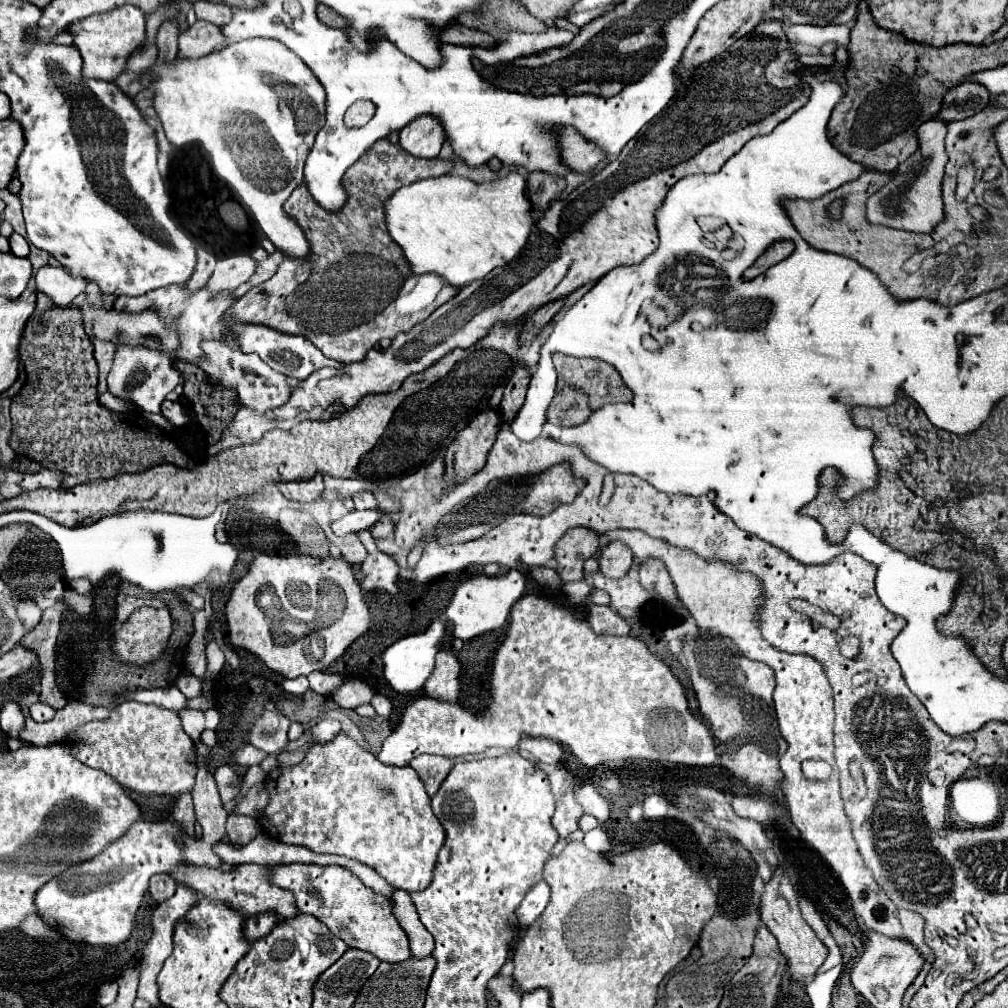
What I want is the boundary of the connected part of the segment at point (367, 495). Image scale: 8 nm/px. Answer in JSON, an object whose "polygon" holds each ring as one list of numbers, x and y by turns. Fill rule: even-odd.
{"polygon":[[357,492,353,496,353,502,355,502,355,508,357,510,377,510,377,500,371,492]]}

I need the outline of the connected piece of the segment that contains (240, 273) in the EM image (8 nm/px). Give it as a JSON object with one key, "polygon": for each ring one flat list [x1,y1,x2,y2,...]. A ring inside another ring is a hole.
{"polygon":[[235,254,223,258,217,262,215,274,209,278,207,288,211,288,211,292,235,290,237,286,247,282,255,270,257,270,257,262,251,258,251,254]]}

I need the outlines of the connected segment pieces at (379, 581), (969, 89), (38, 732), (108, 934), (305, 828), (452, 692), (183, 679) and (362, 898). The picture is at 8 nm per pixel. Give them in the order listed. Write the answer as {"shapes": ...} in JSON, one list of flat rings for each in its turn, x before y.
{"shapes":[[[361,530,357,536,363,542,363,546,369,550,367,560,361,564,361,572,363,572,361,588,363,590,373,590,373,588,387,590,387,588,395,586,397,576,399,576,399,568,397,568,395,560,377,550,375,540,371,538,369,530]],[[963,82,945,94,943,106,937,112,937,120,943,122,963,120,977,114,987,104,989,104,989,92,983,86,979,86,977,82]],[[25,710,25,714,27,714,27,726,21,732,23,740,27,740,27,742,31,742,35,746,49,746,49,744,55,744,55,742,59,742,59,740,65,738,65,734,63,734,67,730,65,724,57,724,55,720,37,724,37,722,31,720,31,716,29,716,27,710]],[[197,740,195,752,197,752,197,778,195,778,195,786,193,786,191,796,194,803,196,820,201,824,202,828,201,840,185,838,185,846,181,850,175,844,175,840,173,840,175,832,179,832,175,826,171,826,167,822,145,822,145,820,139,820,139,822,131,824,131,828,119,840,111,842,99,856,95,856,95,858,91,858,87,862,71,866,63,876,49,880,43,888,37,890,37,894,35,894,37,914,51,928,59,930,65,938,69,938,73,942,85,942,85,944,91,944,91,946,117,946,117,944,125,942,131,936,133,926,135,926,135,914,137,914,137,910,139,910,139,906,143,902,143,896,145,896,145,892,149,888,149,878,153,874,171,872,171,868,179,866,181,862,195,864,195,866,209,866,209,868,219,868,221,866,221,860,219,860,219,856,213,854,211,846,227,836,227,832,225,832,225,820,227,820,229,812,225,810,225,806,221,802,215,776,213,776,213,772,207,766,211,748,207,744,203,744,201,740]],[[341,732,337,736,335,742,331,744,325,744,323,748,315,748,311,750,311,754,305,756,303,762,299,762,297,766,289,766,289,768,275,768,273,772,269,772,269,778,267,778,267,790,271,794,271,802,269,806,265,808,265,814,261,816,261,828,275,840,283,842,283,844,295,844,295,846,305,846,309,848,311,852,317,852,317,854,339,854,339,856,347,856,347,858,353,858,353,860,359,860,367,866,371,866,373,870,377,870,377,874,381,874,391,886,395,888,401,888,401,890,407,890,407,892,413,892,413,890,421,890,421,888,427,888,433,880,433,870,435,870,435,862,437,862,437,854,445,842,445,830,441,826,441,822,437,820,437,816,433,814,431,810,431,798,429,794,425,792,423,788,423,782,419,780,417,772,413,768,397,768,397,766,387,766,383,764,381,760,377,760,377,756,373,756,369,750,361,748,349,734]],[[437,652,435,668,425,682,425,694,435,700,457,702,459,698,459,662,449,652]],[[179,676,175,686,185,694,185,698,201,696,201,680,195,680,195,676]],[[279,864,269,870,269,882,293,892,297,908,303,914,313,914,323,920,351,948,367,950,383,962,403,962,411,958,409,940,397,918,393,916,393,902,381,894,371,892,355,874,341,866,317,864]]]}

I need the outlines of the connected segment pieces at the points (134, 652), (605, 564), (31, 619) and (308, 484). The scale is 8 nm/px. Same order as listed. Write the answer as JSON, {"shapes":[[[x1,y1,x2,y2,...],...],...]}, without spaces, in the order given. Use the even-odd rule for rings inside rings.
{"shapes":[[[139,608,115,634,113,652,119,660,147,664,159,658,171,634,171,616,167,608]],[[613,540,609,542,603,550,601,550,601,556,599,556,599,570,605,574,605,576,611,576,611,578,623,578,629,568,633,564,633,554,631,550,619,542,619,540]],[[19,598,17,600,17,616,23,620,23,624,29,630,33,630,39,624,39,620,41,620,41,610,35,604,35,600,31,600,31,598]],[[315,474,311,480,293,480,293,482,277,482,275,484,279,488,279,492,295,502,301,504,309,504,313,502,317,496,321,496,323,492,323,476]]]}

